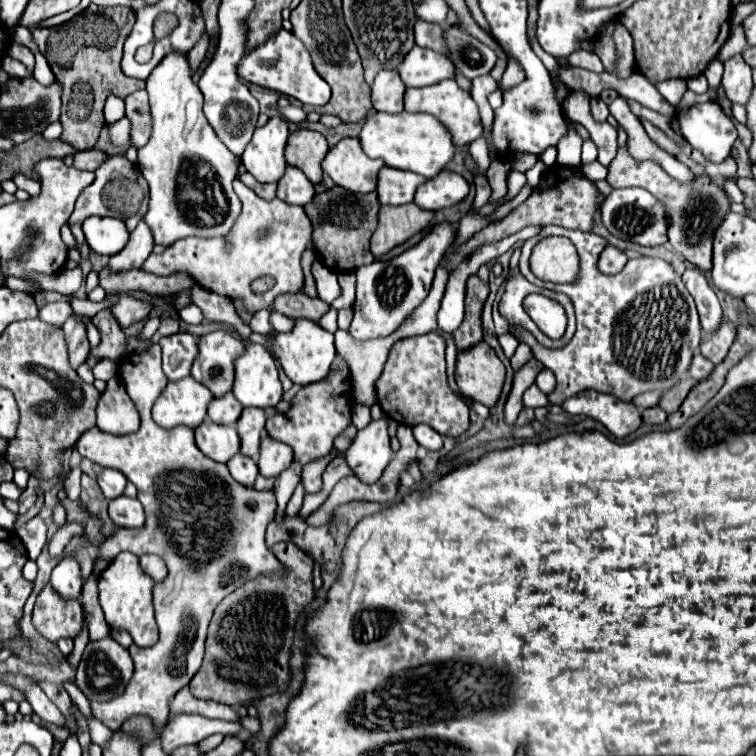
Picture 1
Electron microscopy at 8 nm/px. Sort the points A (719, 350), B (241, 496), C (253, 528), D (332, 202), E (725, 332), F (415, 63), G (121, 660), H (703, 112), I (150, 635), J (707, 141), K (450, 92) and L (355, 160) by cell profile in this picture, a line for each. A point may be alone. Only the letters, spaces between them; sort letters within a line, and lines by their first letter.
A E
B C
D
F
G
H J
I
K
L

